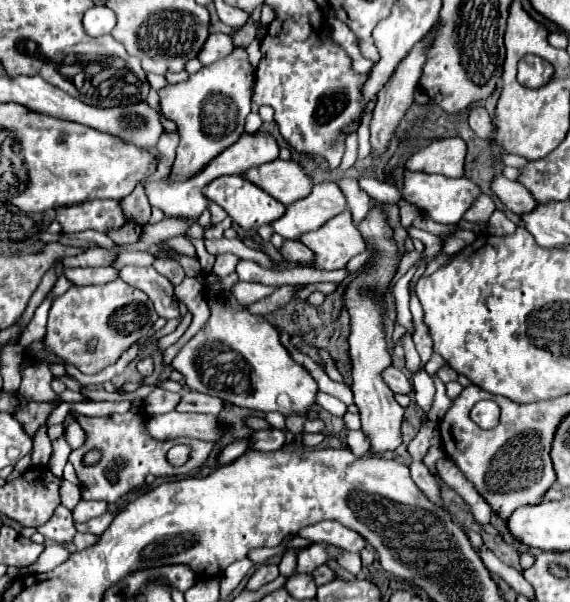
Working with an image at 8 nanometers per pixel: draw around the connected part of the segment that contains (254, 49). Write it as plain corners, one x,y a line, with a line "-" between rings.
256,38
246,49
250,63
252,65
254,83
252,86
252,92
254,91
255,81
256,81
256,70
258,63
262,57
260,52
260,41

